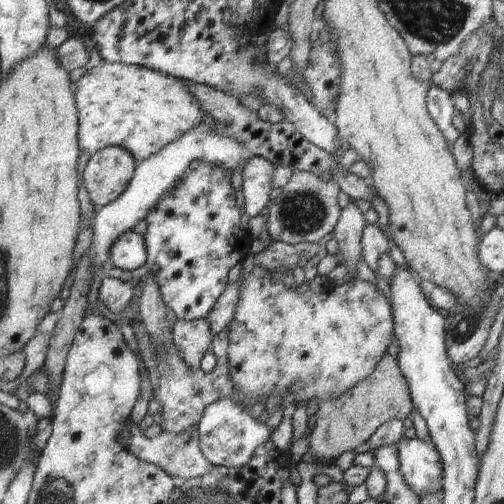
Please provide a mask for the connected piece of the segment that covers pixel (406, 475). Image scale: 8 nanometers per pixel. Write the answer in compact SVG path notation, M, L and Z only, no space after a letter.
M403 437L397 448L400 475L416 497L443 489L443 463L435 446Z

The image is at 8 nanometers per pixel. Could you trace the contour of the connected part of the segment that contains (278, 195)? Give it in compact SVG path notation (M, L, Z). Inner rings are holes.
M295 171L288 184L275 191L265 212L267 230L273 241L287 244L318 243L327 234L332 234L341 216L338 205L339 185L333 180L322 180L320 175L307 171Z

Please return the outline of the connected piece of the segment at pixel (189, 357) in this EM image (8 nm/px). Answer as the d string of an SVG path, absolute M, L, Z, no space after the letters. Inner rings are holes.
M207 317L187 322L176 322L171 330L173 344L179 356L193 368L200 368L200 361L211 350L213 333Z

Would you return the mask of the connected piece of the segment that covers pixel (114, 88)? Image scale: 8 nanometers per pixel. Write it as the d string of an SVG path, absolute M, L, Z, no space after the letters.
M102 62L75 82L74 92L78 122L77 144L81 151L91 156L107 147L119 147L124 148L137 162L144 161L194 126L203 124L204 112L187 92L182 80L139 65Z

